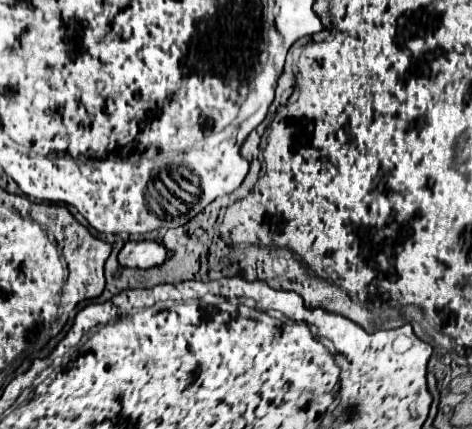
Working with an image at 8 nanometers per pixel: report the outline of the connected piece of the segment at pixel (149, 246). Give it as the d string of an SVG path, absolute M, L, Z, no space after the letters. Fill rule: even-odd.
M128 241L124 243L118 263L122 267L138 267L138 269L150 269L156 265L162 265L166 259L166 249L158 245L156 241Z

